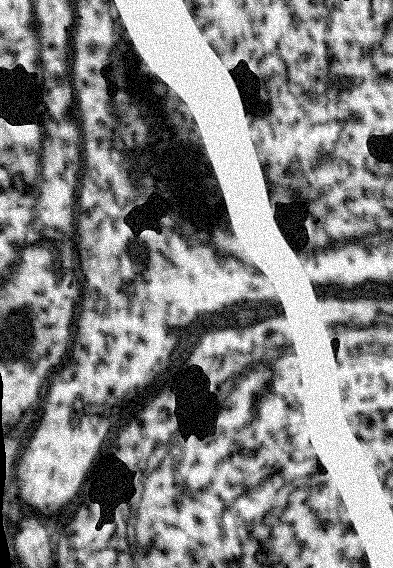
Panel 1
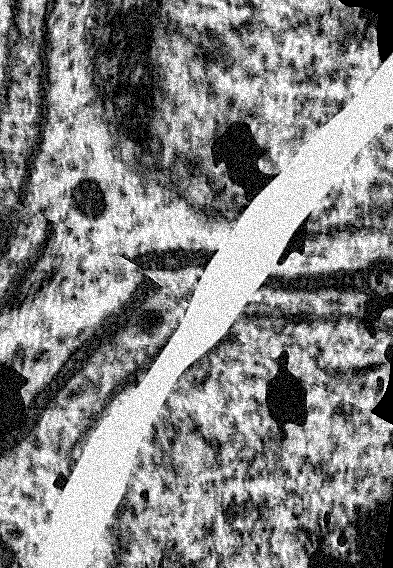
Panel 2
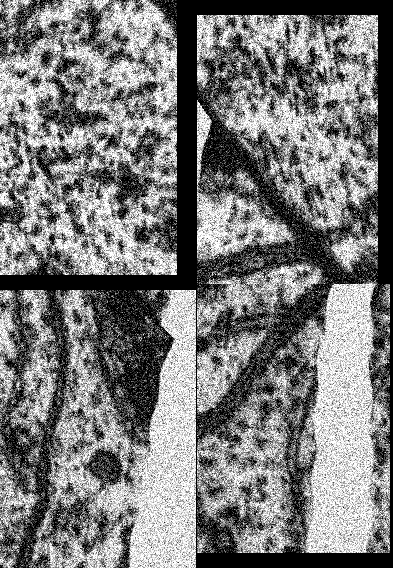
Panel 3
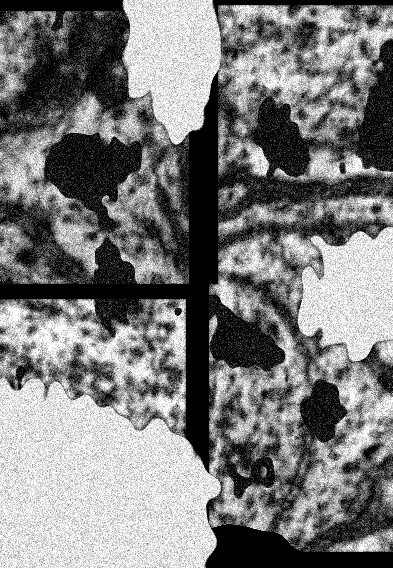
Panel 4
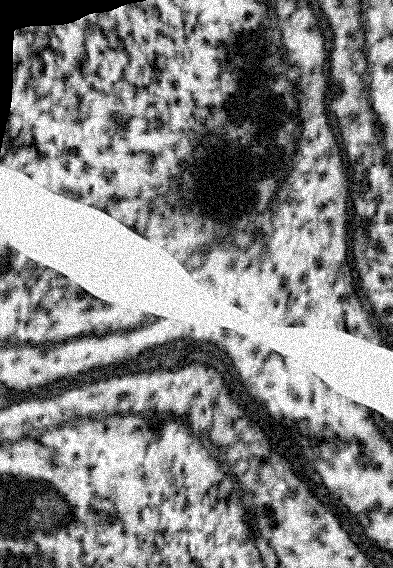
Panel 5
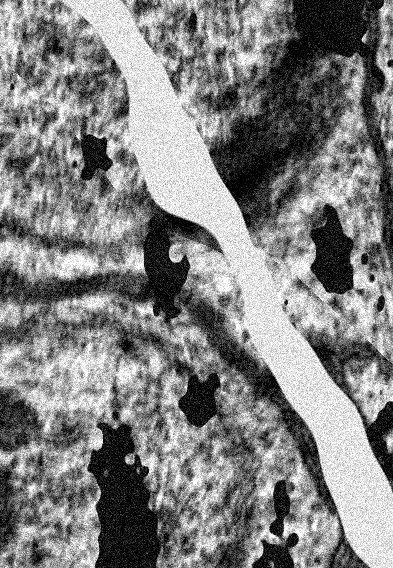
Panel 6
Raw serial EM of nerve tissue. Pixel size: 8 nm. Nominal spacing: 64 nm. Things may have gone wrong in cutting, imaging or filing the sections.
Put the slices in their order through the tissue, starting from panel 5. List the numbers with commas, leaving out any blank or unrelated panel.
5, 6, 1, 3, 4, 2

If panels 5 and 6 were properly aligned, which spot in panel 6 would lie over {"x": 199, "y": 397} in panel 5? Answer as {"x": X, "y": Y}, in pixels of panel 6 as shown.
{"x": 172, "y": 335}

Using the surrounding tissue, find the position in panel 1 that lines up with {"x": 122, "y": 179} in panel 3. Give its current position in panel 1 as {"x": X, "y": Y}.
{"x": 340, "y": 520}

